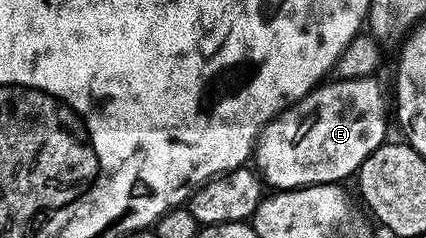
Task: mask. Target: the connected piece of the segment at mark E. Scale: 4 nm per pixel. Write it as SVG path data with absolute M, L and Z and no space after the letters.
M363 77L362 79L350 79L349 81L341 81L339 79L329 80L327 83L321 83L307 93L303 99L285 109L279 117L268 123L263 129L260 136L256 138L256 148L254 150L254 168L260 174L265 186L271 187L273 190L281 189L301 189L307 185L331 185L333 183L347 182L347 177L359 170L360 164L378 148L379 145L385 144L388 133L388 121L390 125L390 101L384 98L384 89L379 85L379 80L371 77Z

